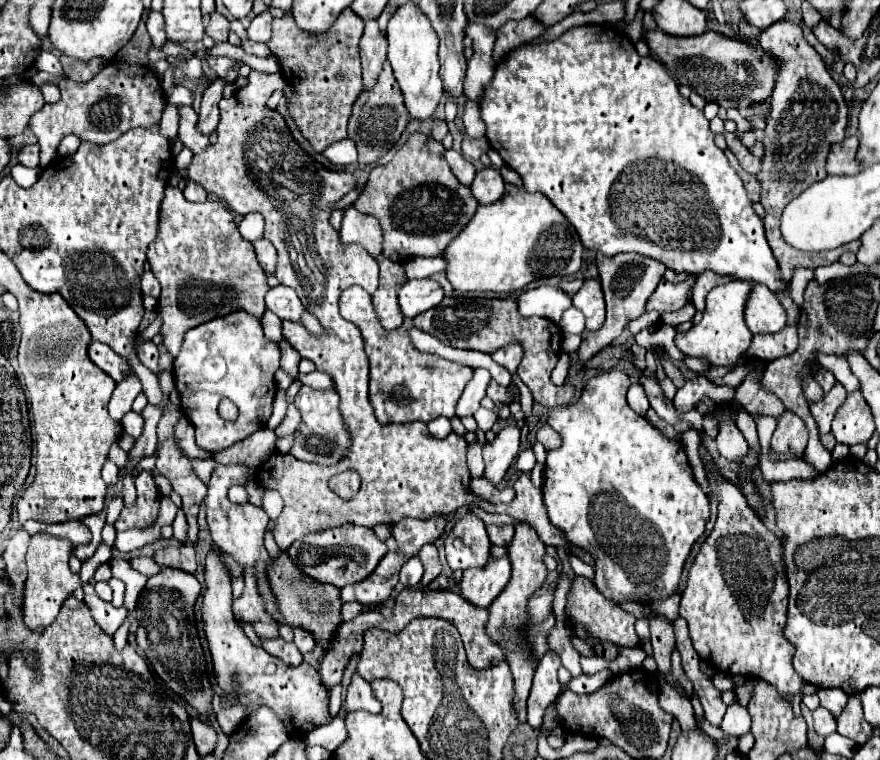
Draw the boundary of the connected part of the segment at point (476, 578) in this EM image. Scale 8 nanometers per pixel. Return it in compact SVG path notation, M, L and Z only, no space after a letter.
M508 554L502 558L492 558L484 568L468 568L464 570L462 582L460 582L460 594L478 604L478 606L490 606L492 600L506 588L512 576L512 564Z

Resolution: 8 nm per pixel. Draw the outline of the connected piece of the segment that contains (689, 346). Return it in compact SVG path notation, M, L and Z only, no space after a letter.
M730 280L728 284L716 286L708 296L706 296L706 310L702 320L692 326L688 332L676 336L676 346L682 354L688 356L706 356L712 366L734 366L738 360L746 354L750 342L752 342L752 332L748 330L744 322L744 310L746 302L750 298L752 284L746 280Z

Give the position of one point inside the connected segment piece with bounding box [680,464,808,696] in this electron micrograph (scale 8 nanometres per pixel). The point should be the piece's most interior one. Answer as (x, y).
(735, 601)

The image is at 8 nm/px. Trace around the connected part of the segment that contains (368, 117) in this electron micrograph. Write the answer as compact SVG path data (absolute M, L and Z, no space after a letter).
M386 60L384 68L372 88L364 88L356 102L352 104L352 116L348 122L348 138L354 140L358 148L358 162L360 164L374 164L378 158L382 158L390 146L400 138L406 124L410 122L410 112L406 110L402 90L392 74L392 66Z

